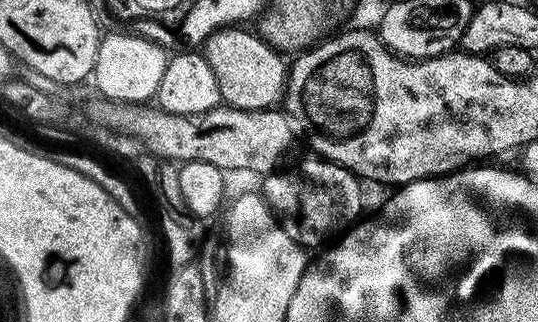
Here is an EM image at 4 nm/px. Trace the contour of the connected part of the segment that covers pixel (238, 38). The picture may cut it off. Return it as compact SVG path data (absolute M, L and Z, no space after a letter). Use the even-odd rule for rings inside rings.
M227 26L225 30L218 30L212 36L208 36L204 43L204 53L206 59L208 60L208 65L212 67L212 72L216 72L216 84L220 84L220 96L222 97L222 102L228 106L234 106L238 110L269 110L271 108L277 107L279 103L283 101L286 92L286 75L288 73L288 62L279 51L275 50L273 46L269 46L261 36L257 33L251 32L249 34L249 29L239 28L238 26Z

